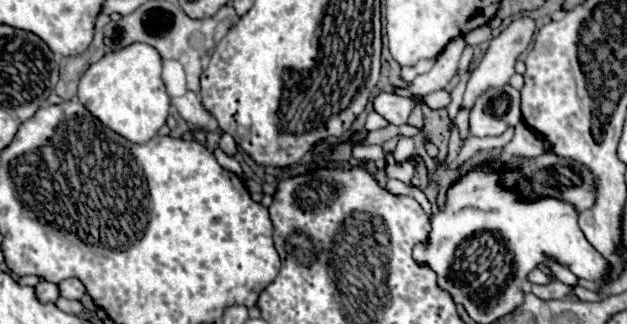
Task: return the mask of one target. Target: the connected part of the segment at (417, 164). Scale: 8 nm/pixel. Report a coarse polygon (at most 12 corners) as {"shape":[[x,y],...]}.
{"shape":[[414,156],[412,166],[420,178],[420,188],[429,186],[428,168],[422,156]]}

